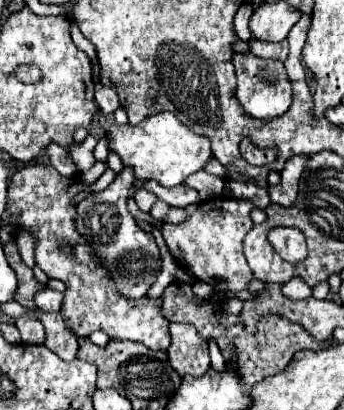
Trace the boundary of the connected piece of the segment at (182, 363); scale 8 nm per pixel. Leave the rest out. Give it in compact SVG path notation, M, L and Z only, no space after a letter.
M171 323L171 347L167 349L171 367L181 375L201 377L209 369L209 349L197 329L187 323Z

